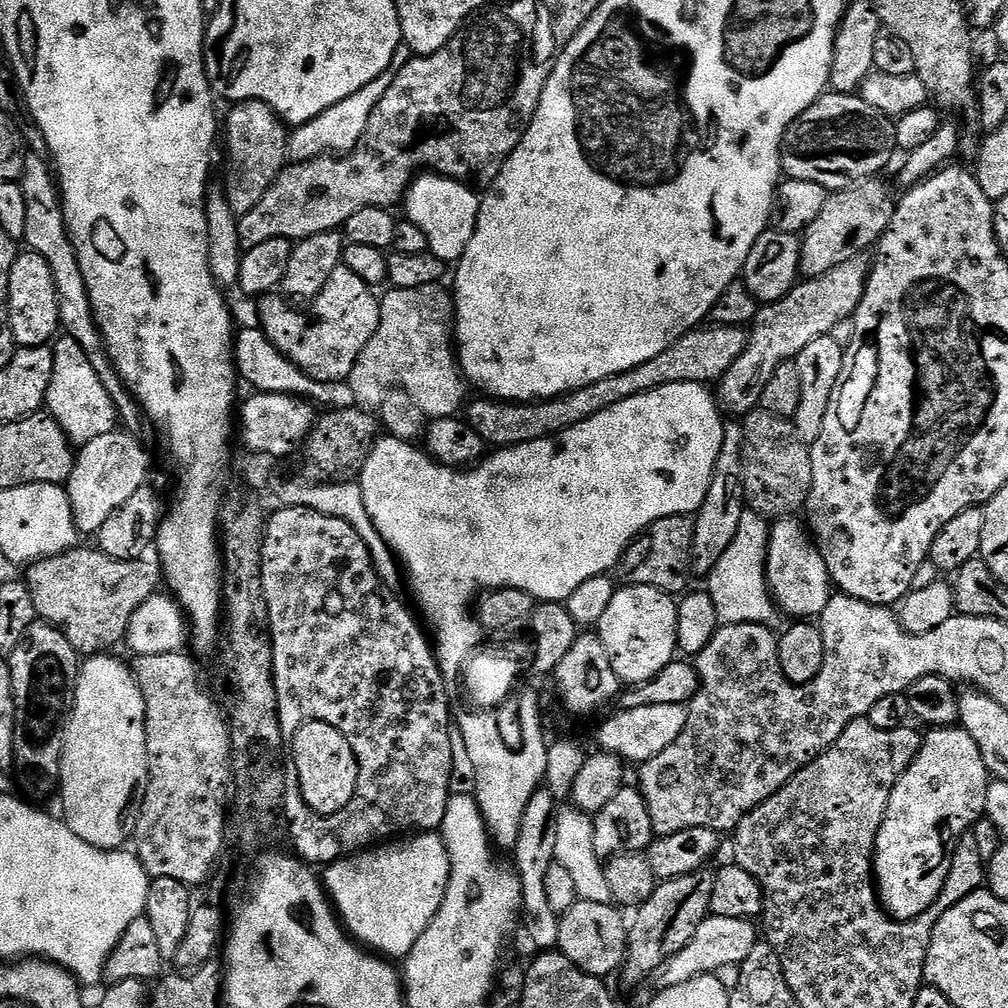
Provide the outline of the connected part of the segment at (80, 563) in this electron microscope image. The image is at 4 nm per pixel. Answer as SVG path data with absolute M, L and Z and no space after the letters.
M77 546L69 552L36 561L27 569L26 583L34 598L37 617L61 629L70 646L74 646L74 650L81 657L91 658L111 653L115 644L125 643L134 610L138 610L138 606L146 602L146 598L157 595L159 588L156 587L162 584L161 565L155 559L148 559L115 560L95 546Z

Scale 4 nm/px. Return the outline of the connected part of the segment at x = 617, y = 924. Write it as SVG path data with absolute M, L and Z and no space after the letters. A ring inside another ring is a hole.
M577 900L570 910L566 910L560 917L560 929L558 930L558 951L570 962L574 962L576 968L581 968L586 974L608 978L611 972L619 973L628 954L628 929L629 925L624 924L625 913L616 904L603 904L602 902L586 902Z

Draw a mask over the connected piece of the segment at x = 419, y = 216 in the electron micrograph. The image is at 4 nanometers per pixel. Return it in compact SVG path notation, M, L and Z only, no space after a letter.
M420 174L413 179L412 187L402 201L402 208L408 211L405 212L406 219L422 229L422 234L426 234L428 251L442 261L458 262L466 246L470 246L470 238L474 238L481 197L475 196L471 190L467 183L451 180L448 176Z

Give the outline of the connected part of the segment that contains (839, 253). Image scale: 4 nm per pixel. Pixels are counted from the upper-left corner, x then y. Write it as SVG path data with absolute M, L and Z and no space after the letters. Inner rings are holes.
M883 179L859 180L845 188L837 188L826 198L826 207L810 222L810 226L803 232L800 242L800 275L804 278L815 278L826 274L826 270L834 270L834 266L854 258L854 254L868 252L869 249L884 235L890 226L892 212L896 208L896 200L892 192L883 184Z

